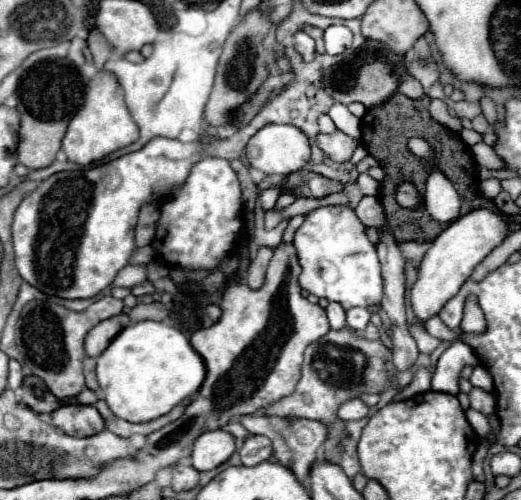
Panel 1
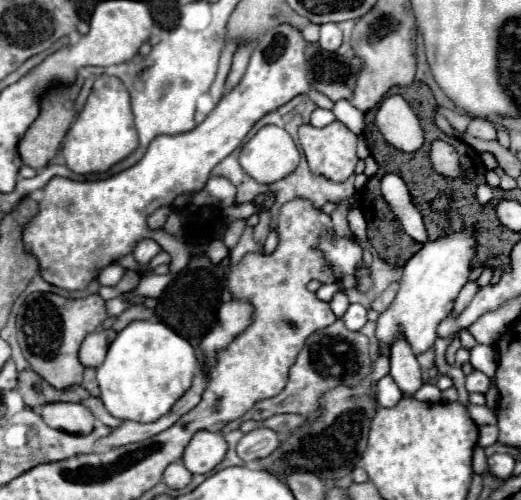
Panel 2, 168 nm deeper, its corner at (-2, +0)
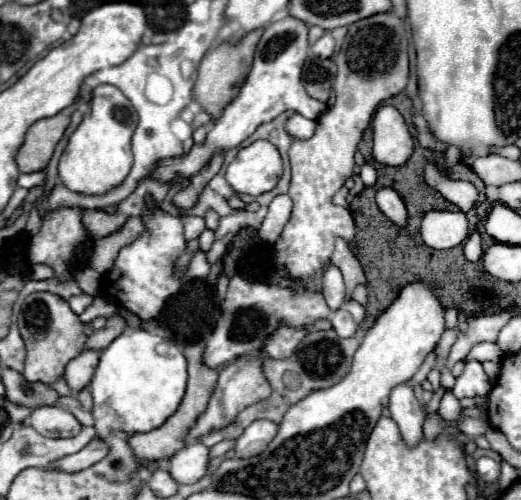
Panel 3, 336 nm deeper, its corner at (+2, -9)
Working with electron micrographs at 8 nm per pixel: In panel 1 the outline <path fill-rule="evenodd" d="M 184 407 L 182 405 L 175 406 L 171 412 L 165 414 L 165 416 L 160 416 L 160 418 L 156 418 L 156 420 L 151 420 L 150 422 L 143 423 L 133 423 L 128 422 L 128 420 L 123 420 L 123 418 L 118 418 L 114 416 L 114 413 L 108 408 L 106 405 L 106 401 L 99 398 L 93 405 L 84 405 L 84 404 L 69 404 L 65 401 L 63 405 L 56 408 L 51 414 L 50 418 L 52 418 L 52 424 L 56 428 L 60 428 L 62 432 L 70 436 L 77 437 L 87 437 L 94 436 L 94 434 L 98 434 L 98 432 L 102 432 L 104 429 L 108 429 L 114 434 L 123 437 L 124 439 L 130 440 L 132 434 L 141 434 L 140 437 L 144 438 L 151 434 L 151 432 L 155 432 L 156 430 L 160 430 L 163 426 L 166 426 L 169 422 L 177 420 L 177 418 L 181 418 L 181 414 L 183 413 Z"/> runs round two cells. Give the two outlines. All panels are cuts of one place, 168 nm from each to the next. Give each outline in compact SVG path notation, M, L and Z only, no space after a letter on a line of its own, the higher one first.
M100 397L93 405L95 410L98 410L98 413L102 416L103 422L105 423L105 429L108 429L111 432L114 432L114 434L127 440L131 439L130 436L132 436L132 434L141 434L140 437L144 438L150 435L151 432L160 430L160 428L163 428L163 426L166 426L169 422L181 418L184 409L182 405L178 405L175 406L171 412L165 414L165 416L156 418L156 420L143 423L133 423L114 416L114 413L108 408L106 401L104 401L102 397Z
M69 404L56 408L51 414L52 424L70 436L94 436L105 429L102 416L94 405Z

